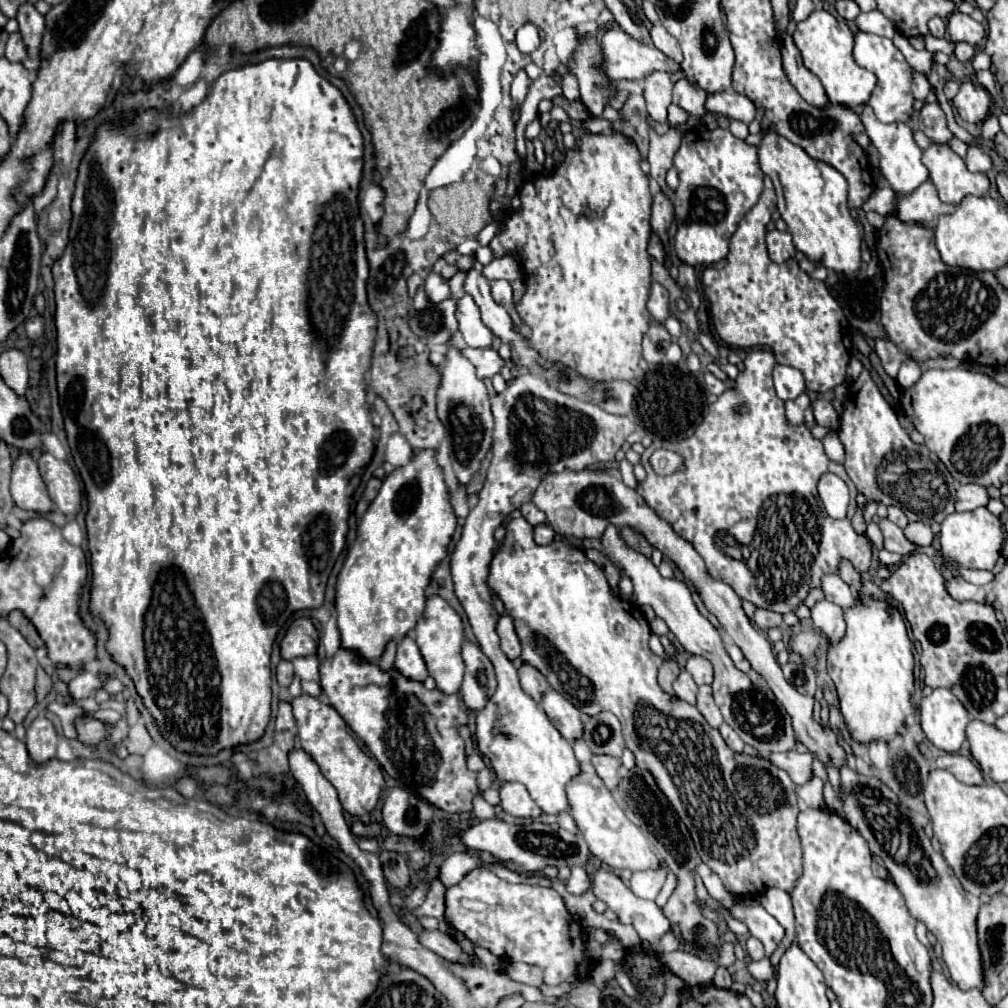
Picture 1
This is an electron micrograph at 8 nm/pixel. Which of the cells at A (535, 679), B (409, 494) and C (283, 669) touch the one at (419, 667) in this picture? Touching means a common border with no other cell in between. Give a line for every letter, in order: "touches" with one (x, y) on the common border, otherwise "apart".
A: apart
B: touches (405, 636)
C: apart

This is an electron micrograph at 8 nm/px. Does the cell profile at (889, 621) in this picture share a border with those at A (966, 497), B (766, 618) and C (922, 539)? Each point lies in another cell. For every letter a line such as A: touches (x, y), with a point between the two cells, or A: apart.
A: apart
B: apart
C: apart

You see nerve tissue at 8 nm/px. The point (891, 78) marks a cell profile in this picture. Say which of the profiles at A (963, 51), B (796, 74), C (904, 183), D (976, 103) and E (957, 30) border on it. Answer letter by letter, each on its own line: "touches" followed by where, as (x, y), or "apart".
A: apart
B: apart
C: touches (881, 120)
D: apart
E: apart

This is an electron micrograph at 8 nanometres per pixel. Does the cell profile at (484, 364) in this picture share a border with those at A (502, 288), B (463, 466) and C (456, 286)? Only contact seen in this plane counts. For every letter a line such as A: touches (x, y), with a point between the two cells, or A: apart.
A: apart
B: touches (472, 365)
C: apart

